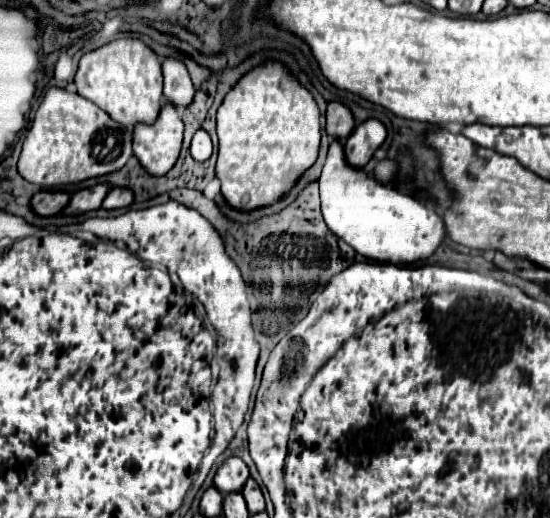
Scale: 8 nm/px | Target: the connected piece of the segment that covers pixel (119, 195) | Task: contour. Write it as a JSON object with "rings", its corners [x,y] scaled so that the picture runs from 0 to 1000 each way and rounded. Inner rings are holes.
{"rings":[[[207,361],[193,373],[189,380],[189,392],[185,392],[185,403],[222,403],[222,400],[233,400],[236,392],[244,388],[244,376],[236,365],[218,365],[218,361]]]}

